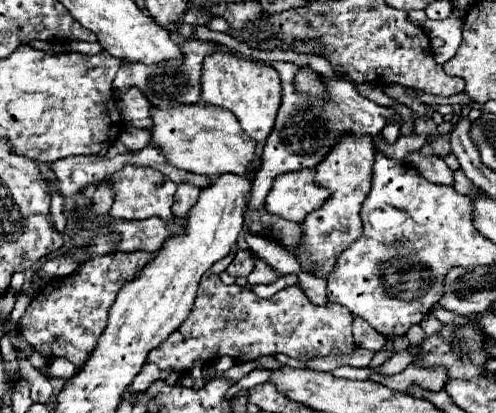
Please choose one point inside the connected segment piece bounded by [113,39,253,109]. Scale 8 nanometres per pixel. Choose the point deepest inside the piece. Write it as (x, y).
(172, 82)

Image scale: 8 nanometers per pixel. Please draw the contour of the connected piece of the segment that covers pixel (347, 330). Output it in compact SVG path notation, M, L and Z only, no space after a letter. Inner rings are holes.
M209 270L199 283L189 317L181 323L177 331L149 353L146 361L155 363L161 371L167 371L167 373L185 373L185 371L191 371L197 361L207 365L217 355L229 355L241 363L259 359L263 355L277 355L277 353L285 353L289 357L303 359L303 361L313 357L323 357L323 355L349 355L357 347L353 341L351 325L353 325L353 315L349 313L349 309L337 303L327 303L323 307L315 305L305 297L305 293L297 285L277 291L271 299L261 299L247 287L223 284L220 277Z

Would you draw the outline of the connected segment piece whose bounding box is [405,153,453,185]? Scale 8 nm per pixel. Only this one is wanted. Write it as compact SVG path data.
M411 153L405 161L407 161L407 165L417 167L429 183L453 185L453 177L451 177L453 173L451 173L451 169L447 167L447 163L443 159L439 159L439 157L425 159L421 153Z

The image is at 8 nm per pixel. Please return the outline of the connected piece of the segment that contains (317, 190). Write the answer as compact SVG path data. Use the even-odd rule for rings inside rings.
M301 169L277 177L265 203L271 213L301 223L309 213L317 211L329 197L331 193L315 183L315 171Z

